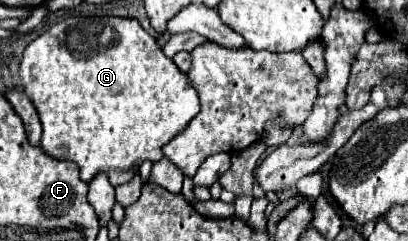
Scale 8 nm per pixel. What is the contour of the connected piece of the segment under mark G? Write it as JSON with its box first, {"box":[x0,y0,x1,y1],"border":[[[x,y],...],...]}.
{"box":[19,16,199,186],"border":[[[109,16],[109,18],[67,18],[63,22],[55,24],[51,30],[47,30],[45,34],[41,34],[37,40],[33,40],[21,58],[21,66],[19,66],[19,78],[21,78],[21,88],[23,92],[29,96],[29,100],[33,102],[33,106],[37,108],[39,120],[43,124],[43,138],[41,138],[41,148],[47,156],[57,158],[57,160],[69,160],[75,162],[81,170],[81,178],[85,182],[89,182],[95,174],[105,172],[109,176],[109,182],[113,186],[125,184],[133,178],[133,174],[137,172],[137,168],[141,166],[143,160],[151,160],[157,162],[163,158],[161,148],[181,130],[189,124],[189,120],[199,112],[199,98],[197,92],[191,88],[187,76],[175,66],[175,62],[171,58],[167,58],[163,54],[163,50],[159,48],[157,40],[147,34],[141,24],[135,18],[117,18],[117,16]]]}

